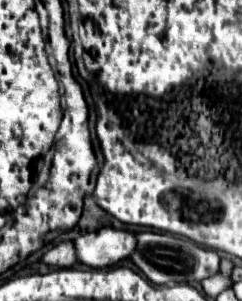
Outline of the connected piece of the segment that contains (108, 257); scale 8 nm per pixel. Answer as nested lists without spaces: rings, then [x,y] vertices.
[[[100,228],[74,240],[78,260],[90,268],[114,266],[134,254],[136,232]]]

